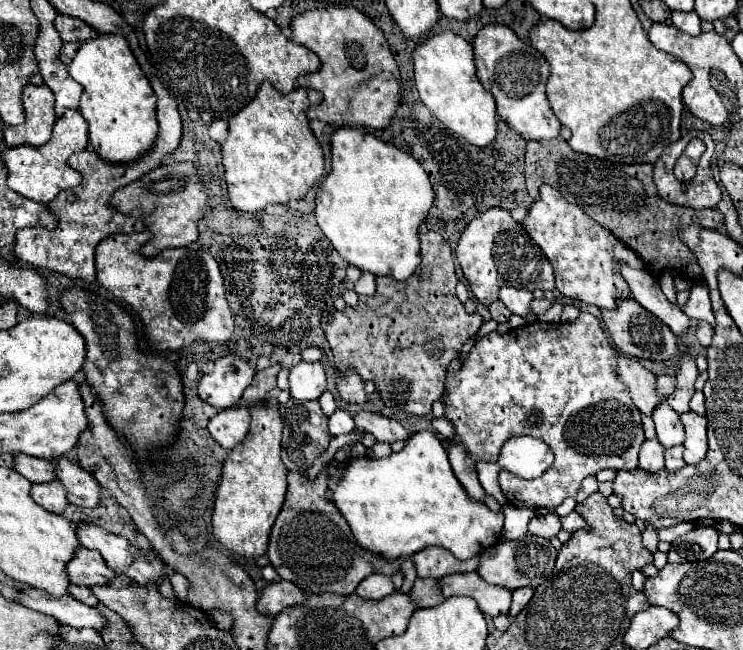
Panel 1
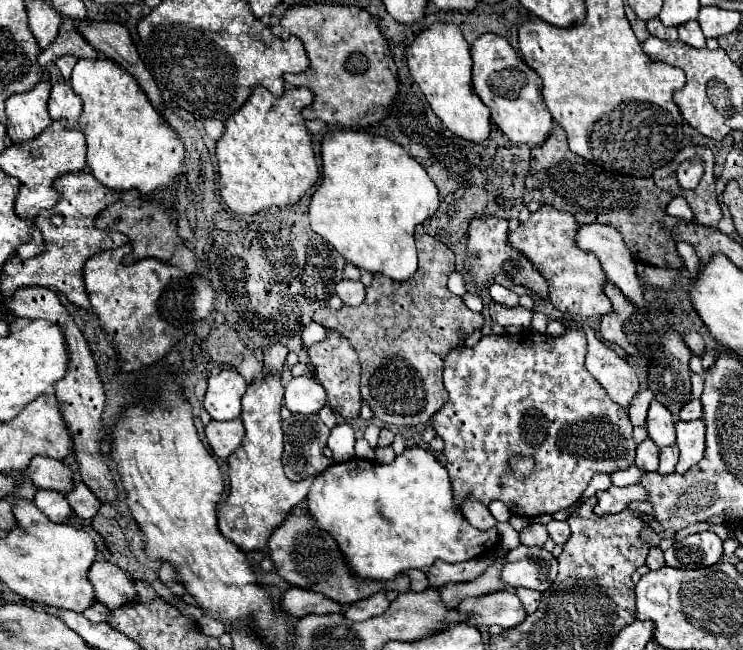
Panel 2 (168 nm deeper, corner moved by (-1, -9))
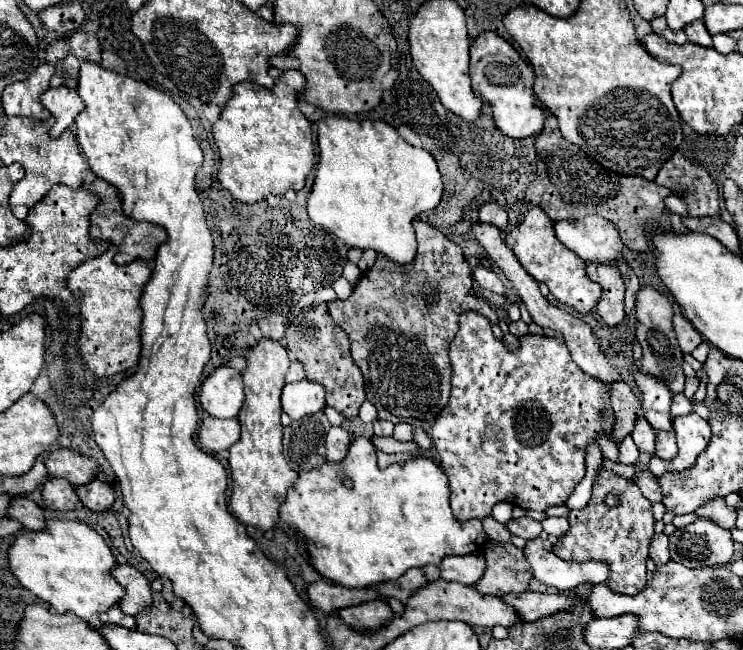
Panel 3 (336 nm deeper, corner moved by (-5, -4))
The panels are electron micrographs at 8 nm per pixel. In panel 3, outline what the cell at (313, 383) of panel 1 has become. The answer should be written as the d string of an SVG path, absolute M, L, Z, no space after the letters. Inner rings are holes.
M312 381L288 383L282 389L282 411L290 419L300 419L324 409L324 389Z

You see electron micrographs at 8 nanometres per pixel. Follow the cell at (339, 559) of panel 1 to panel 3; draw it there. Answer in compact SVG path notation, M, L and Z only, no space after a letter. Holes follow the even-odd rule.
M408 569L398 581L382 583L378 589L380 589L382 597L396 597L398 601L402 601L406 605L408 597L412 593L416 593L418 589L422 589L424 585L428 585L428 579L424 577L422 569Z

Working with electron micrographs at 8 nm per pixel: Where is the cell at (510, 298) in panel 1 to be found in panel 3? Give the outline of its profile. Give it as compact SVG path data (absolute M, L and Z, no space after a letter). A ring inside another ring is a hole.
M476 265L474 271L472 271L472 275L474 275L474 279L476 279L476 283L480 287L484 287L484 289L488 289L492 293L504 295L504 283L500 281L500 277L494 271L490 271L490 269L482 267L482 265Z

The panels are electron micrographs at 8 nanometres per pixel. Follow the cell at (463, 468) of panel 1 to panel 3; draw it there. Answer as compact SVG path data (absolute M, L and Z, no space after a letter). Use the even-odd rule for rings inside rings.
M492 517L482 519L482 523L484 523L486 535L488 535L492 541L496 541L496 543L510 543L510 531L506 529L506 525L500 525L500 523L494 521Z

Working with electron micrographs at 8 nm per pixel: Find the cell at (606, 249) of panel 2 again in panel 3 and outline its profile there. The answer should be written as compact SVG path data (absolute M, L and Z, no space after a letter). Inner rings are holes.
M598 215L584 219L554 221L558 241L584 261L618 261L622 259L622 241L612 223Z

